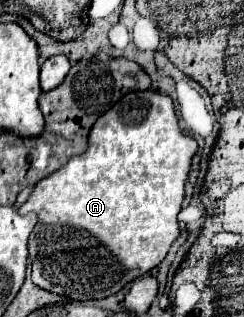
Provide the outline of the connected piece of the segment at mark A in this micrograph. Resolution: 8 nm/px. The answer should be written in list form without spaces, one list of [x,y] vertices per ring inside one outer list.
[[[153,89],[123,95],[91,127],[87,151],[71,157],[59,171],[41,179],[29,201],[17,209],[19,213],[33,211],[39,217],[29,237],[33,283],[75,301],[105,299],[157,267],[181,235],[177,215],[185,199],[185,181],[197,149],[197,141],[181,133],[169,95]]]

